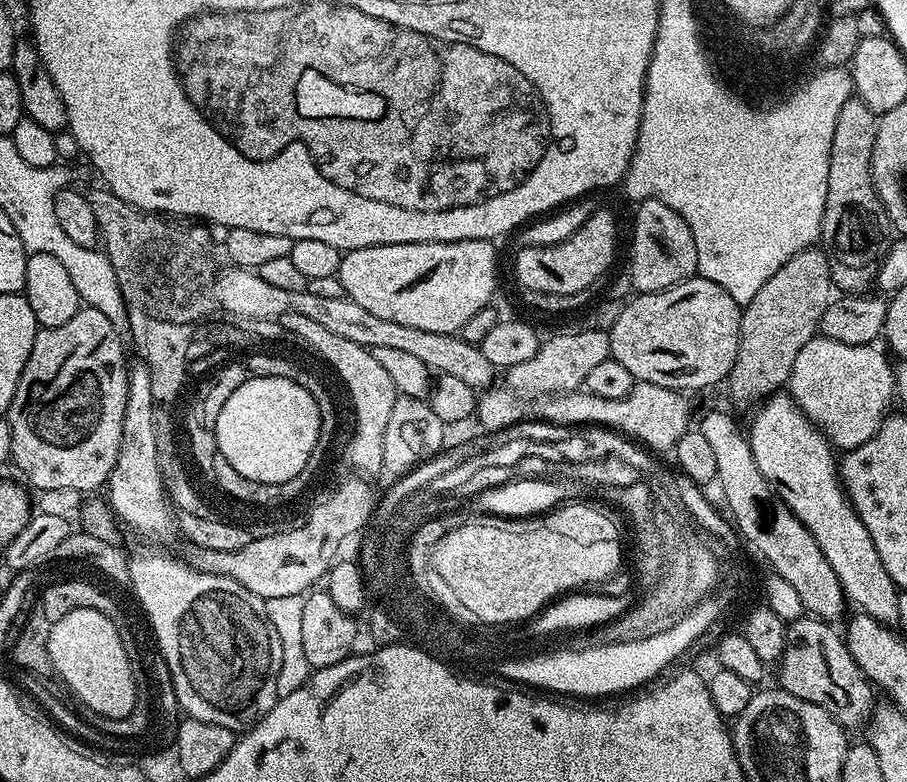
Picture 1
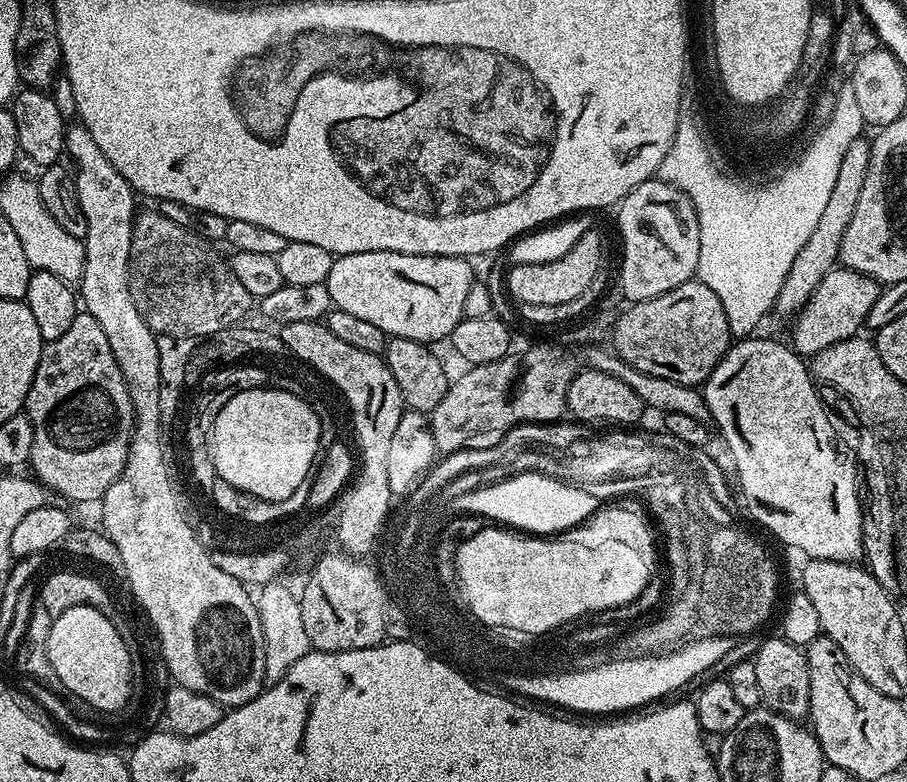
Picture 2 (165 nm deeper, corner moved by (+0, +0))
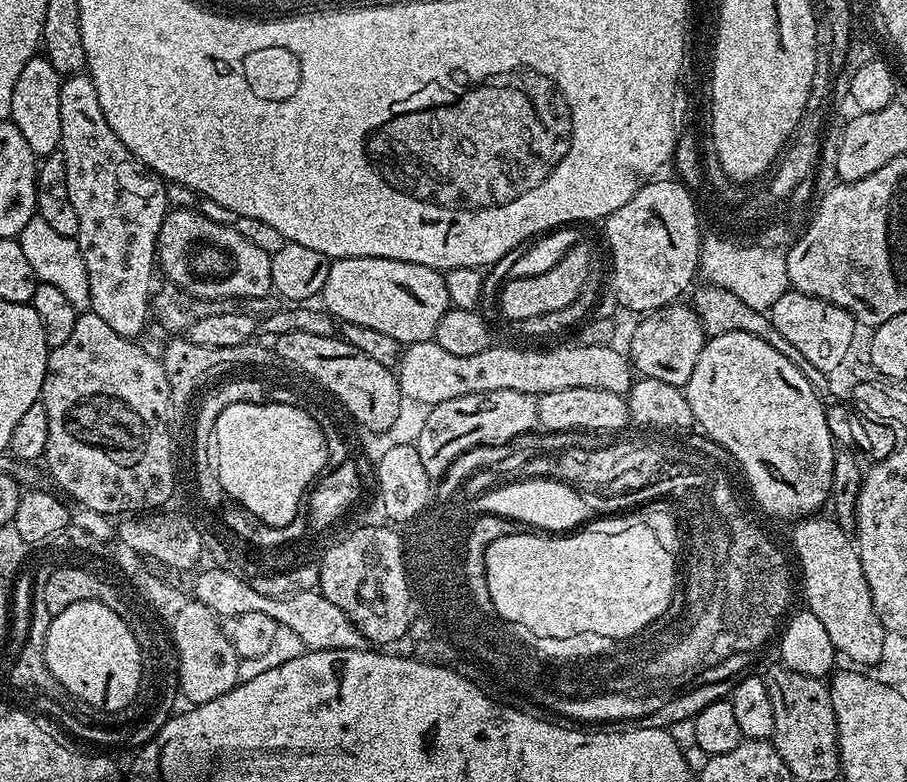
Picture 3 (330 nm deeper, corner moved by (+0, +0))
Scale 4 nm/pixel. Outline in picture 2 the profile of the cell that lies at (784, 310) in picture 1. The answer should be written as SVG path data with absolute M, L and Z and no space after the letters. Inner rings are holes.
M861 138L850 142L846 155L842 158L842 166L838 169L838 178L834 182L834 190L818 221L814 226L814 234L806 241L806 246L798 250L798 258L794 258L794 266L790 266L790 274L786 274L786 282L782 282L782 290L778 290L775 311L795 314L806 306L810 294L822 282L824 275L830 271L840 257L842 234L846 234L846 226L850 226L850 218L854 218L854 206L858 206L858 197L862 195L862 182L866 182L866 170L870 166L872 145Z

